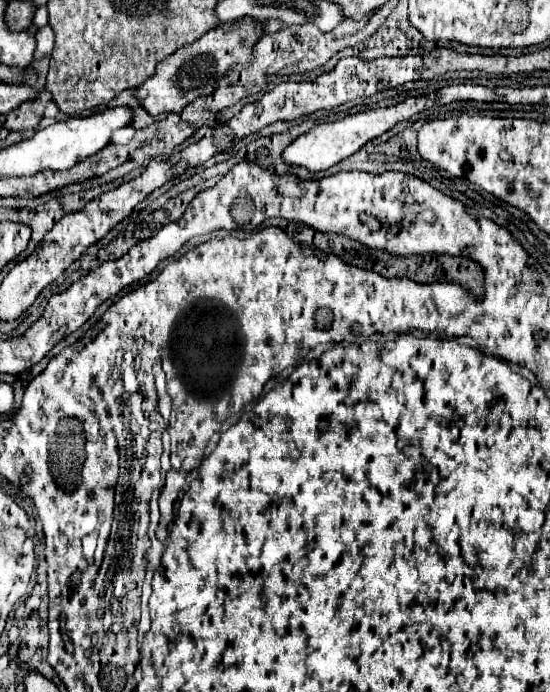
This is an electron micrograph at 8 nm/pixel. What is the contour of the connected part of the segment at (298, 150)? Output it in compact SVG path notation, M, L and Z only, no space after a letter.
M408 97L406 101L394 105L394 107L386 107L386 109L370 109L364 113L356 113L356 115L348 115L340 121L334 123L320 123L316 127L312 127L308 133L300 135L284 153L286 163L290 165L304 165L308 171L324 171L340 161L344 161L346 157L354 155L364 143L368 143L374 137L380 137L382 133L386 133L388 129L392 129L396 123L410 119L412 115L416 115L418 111L430 109L434 105L434 97Z

